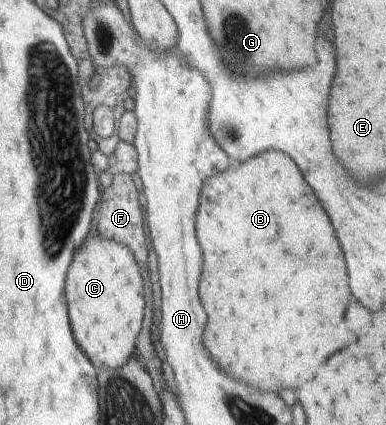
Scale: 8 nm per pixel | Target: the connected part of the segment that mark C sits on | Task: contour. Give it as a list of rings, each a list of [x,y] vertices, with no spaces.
[[[95,232],[89,234],[85,245],[73,255],[65,279],[65,299],[71,329],[83,353],[95,367],[121,369],[129,359],[138,356],[135,347],[145,317],[145,298],[140,267],[131,250],[111,239],[101,239]]]

